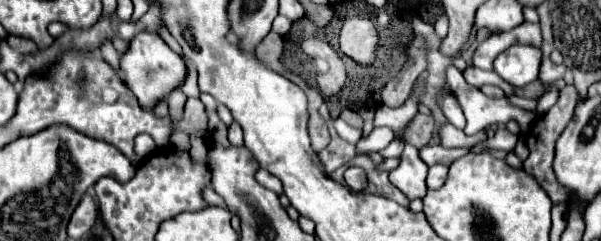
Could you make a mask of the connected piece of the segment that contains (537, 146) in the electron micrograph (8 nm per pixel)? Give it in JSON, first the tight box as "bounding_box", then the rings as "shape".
{"bounding_box":[524,85,580,203],"shape":[[[566,85],[566,87],[560,91],[560,97],[558,97],[556,105],[550,107],[550,111],[546,111],[544,115],[538,117],[538,125],[534,125],[534,129],[530,129],[530,133],[524,133],[524,141],[526,141],[526,145],[528,145],[528,149],[530,149],[530,157],[524,161],[524,169],[526,169],[526,173],[530,173],[530,175],[540,183],[540,187],[550,195],[550,199],[552,199],[554,203],[564,203],[564,201],[568,199],[566,189],[564,189],[562,185],[558,185],[558,181],[556,181],[556,177],[554,177],[554,171],[552,171],[554,143],[556,143],[556,139],[560,137],[560,133],[564,131],[566,123],[572,119],[578,101],[580,101],[580,97],[578,97],[574,85]]]}

